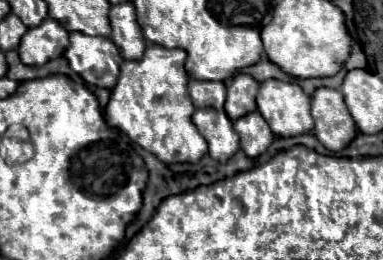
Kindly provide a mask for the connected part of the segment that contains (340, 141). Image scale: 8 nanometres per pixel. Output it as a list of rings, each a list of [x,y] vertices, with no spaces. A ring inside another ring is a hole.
[[[317,88],[311,96],[311,116],[315,120],[315,136],[331,152],[343,150],[357,136],[355,122],[339,90]]]

